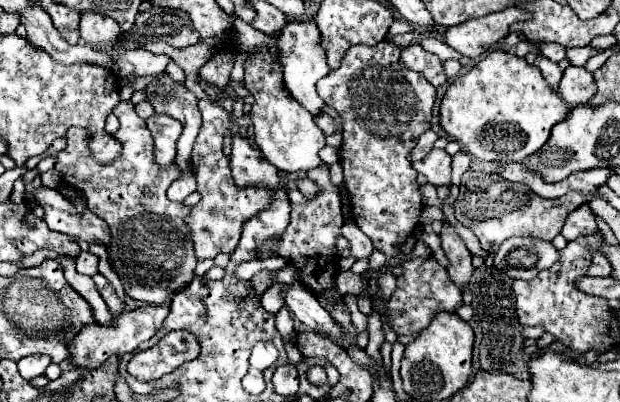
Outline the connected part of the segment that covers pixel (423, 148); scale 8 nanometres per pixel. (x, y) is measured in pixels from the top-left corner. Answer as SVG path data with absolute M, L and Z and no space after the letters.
M427 129L421 137L419 137L419 141L417 141L417 147L413 149L413 153L409 155L409 161L421 161L431 149L433 149L433 143L439 139L439 135L435 133L435 131L431 131L431 129Z

